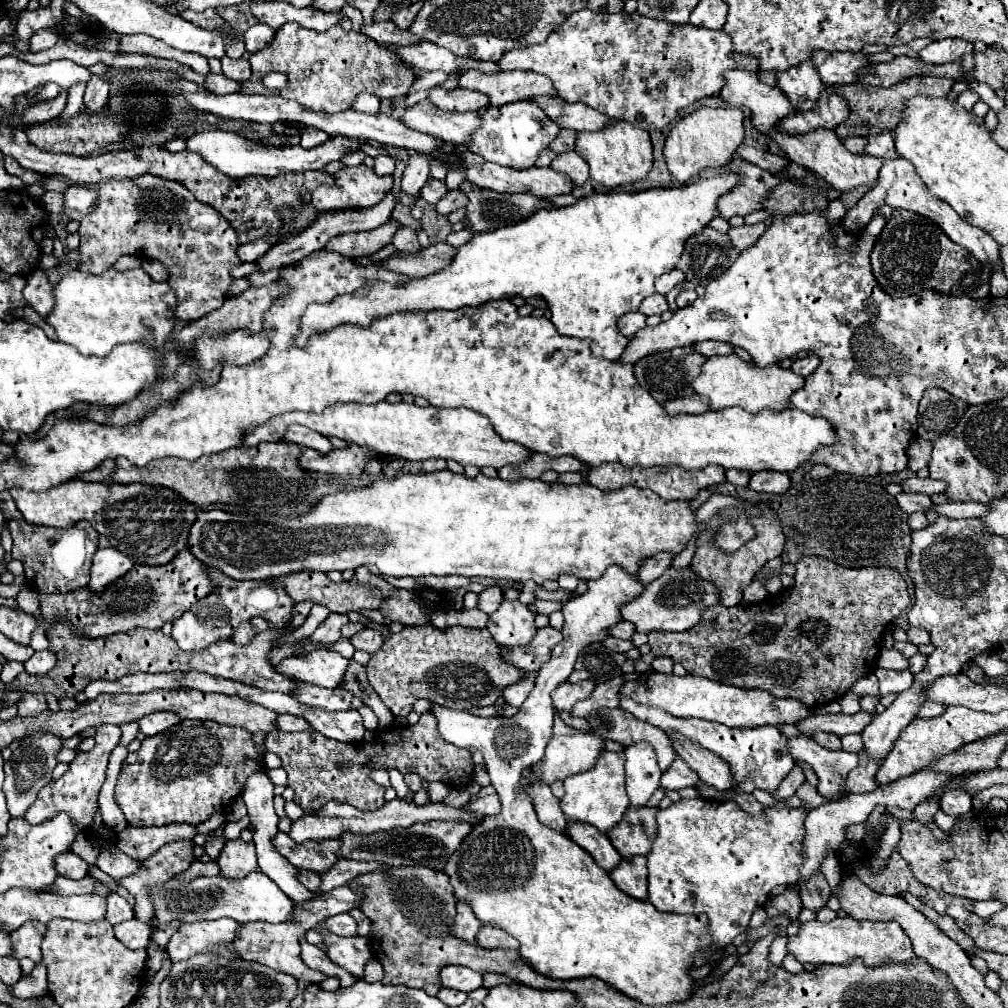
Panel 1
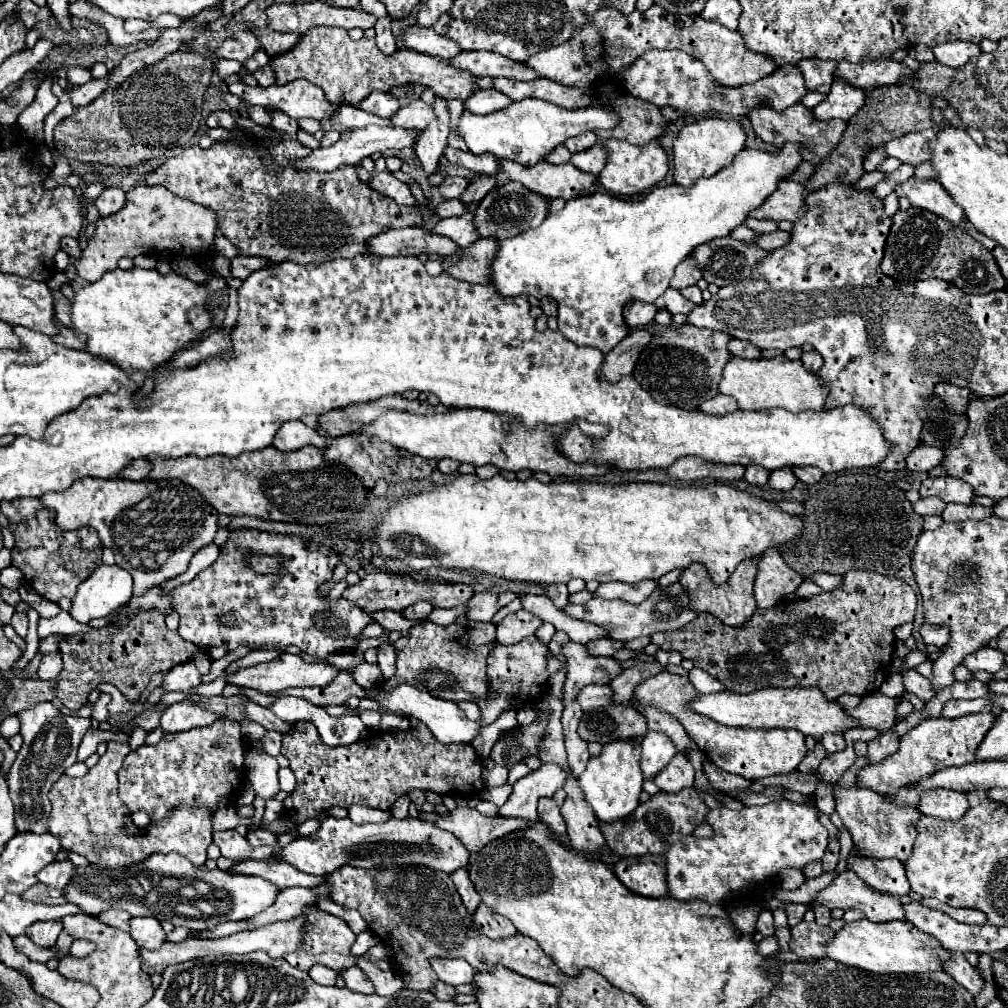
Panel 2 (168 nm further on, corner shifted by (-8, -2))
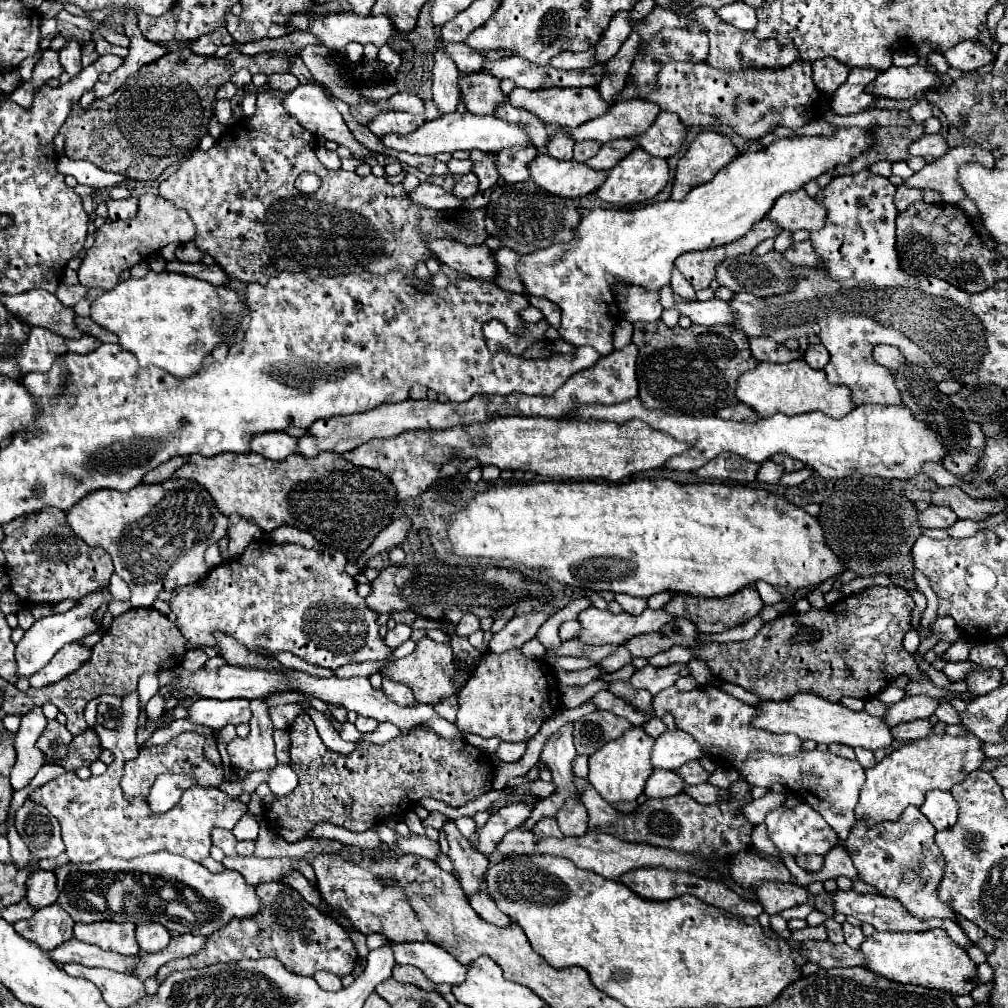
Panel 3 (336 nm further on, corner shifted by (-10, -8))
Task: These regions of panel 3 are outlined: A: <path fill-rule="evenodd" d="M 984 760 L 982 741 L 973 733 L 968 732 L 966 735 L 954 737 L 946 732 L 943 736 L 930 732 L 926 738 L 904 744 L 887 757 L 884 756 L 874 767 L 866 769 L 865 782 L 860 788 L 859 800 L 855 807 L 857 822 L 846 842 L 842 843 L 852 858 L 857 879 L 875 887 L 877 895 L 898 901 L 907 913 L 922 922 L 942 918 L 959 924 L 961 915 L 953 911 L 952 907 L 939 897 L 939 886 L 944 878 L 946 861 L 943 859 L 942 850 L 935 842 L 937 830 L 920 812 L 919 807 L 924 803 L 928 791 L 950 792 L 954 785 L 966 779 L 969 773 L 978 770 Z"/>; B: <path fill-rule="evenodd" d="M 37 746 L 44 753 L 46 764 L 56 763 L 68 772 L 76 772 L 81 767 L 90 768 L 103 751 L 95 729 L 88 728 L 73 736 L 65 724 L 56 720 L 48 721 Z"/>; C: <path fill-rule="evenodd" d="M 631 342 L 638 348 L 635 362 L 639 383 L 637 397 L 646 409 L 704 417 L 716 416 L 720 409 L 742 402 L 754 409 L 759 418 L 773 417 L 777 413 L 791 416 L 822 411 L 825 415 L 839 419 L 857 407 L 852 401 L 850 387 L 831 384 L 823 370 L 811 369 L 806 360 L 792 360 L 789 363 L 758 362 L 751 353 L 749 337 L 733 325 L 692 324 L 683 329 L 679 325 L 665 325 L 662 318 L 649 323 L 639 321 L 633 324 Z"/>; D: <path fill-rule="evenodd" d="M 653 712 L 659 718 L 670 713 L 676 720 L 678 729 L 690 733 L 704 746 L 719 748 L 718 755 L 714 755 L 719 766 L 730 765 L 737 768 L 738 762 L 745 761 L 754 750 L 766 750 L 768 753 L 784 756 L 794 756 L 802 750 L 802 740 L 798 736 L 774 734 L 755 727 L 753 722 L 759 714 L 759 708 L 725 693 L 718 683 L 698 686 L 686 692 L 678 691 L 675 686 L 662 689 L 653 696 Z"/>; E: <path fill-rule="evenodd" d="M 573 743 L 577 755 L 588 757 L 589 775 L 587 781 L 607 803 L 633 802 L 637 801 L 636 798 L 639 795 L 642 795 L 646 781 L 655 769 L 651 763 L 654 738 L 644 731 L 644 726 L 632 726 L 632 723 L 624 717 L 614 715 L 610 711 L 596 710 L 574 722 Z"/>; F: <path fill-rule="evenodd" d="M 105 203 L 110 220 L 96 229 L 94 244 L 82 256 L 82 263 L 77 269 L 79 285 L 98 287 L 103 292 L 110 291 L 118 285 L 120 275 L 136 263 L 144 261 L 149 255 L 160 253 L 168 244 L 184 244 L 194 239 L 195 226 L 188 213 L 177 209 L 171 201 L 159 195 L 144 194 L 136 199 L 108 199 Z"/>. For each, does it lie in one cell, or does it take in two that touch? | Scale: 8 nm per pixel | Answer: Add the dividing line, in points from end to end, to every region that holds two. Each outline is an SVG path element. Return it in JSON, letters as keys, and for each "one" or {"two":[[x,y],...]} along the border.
{"A":{"two":[[918,807],[909,805],[895,820],[884,820],[872,826],[857,820]]},"B":{"two":[[73,736],[66,747],[66,754],[54,762]]},"C":{"two":[[759,364],[746,370],[737,379],[734,393],[739,401]]},"D":"one","E":{"two":[[632,726],[617,738],[605,742],[588,758]]},"F":{"two":[[139,198],[137,213],[134,216],[126,220],[110,220]]}}

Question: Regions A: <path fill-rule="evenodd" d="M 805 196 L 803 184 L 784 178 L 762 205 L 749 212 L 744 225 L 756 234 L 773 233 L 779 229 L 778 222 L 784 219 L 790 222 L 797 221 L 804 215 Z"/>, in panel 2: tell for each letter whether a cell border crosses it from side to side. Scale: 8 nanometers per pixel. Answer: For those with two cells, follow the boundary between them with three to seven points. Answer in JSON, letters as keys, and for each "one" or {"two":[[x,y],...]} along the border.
{"A":{"two":[[749,216],[764,218],[778,221]]}}

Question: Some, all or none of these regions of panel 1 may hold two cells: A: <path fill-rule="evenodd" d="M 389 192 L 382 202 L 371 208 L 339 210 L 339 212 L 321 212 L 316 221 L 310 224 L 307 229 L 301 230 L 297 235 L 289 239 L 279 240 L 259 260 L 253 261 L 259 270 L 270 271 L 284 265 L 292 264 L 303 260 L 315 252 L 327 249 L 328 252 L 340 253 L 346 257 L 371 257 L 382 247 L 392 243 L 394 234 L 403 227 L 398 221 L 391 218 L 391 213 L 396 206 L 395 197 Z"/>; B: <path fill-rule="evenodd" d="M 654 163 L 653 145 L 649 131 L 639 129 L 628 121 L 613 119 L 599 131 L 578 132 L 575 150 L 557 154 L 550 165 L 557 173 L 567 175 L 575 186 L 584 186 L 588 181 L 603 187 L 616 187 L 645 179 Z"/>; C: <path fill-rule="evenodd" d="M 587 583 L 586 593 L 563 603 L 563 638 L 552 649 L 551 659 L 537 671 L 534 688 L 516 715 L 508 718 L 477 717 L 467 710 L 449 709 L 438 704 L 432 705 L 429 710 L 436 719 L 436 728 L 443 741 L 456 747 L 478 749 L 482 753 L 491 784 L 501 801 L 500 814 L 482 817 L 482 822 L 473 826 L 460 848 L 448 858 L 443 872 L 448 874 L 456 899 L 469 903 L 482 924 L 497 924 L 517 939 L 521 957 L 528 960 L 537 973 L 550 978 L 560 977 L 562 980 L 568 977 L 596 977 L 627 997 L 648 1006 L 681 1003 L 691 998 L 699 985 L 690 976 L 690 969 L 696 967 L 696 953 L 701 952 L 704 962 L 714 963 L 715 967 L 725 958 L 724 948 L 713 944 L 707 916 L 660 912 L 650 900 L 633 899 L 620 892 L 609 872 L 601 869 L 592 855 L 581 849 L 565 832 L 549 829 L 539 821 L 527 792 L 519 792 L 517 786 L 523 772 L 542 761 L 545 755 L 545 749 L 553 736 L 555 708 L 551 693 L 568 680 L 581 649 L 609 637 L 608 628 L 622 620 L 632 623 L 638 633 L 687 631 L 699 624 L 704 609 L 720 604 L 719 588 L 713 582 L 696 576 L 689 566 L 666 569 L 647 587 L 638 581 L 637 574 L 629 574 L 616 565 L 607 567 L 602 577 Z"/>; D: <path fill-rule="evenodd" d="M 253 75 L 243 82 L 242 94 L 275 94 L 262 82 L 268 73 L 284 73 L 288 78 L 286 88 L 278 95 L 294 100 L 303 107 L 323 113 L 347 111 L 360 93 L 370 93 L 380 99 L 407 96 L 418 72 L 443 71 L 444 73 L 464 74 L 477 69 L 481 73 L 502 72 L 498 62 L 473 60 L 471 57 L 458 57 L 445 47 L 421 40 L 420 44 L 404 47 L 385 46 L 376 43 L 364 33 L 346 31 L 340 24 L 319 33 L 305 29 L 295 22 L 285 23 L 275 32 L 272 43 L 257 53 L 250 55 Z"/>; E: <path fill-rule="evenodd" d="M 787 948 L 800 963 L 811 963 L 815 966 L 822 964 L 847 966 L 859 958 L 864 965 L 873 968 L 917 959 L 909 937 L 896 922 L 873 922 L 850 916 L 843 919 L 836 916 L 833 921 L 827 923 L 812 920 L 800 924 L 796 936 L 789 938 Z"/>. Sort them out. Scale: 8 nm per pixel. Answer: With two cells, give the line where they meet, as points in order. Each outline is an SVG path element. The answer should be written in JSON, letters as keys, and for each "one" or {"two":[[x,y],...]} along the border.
{"A":{"two":[[390,218],[370,230],[345,232],[334,236],[325,247]]},"B":{"two":[[575,150],[588,165],[588,177],[590,180]]},"C":{"two":[[645,587],[639,595],[619,609],[622,619]]},"D":{"two":[[387,48],[403,60],[418,71]]},"E":"one"}

